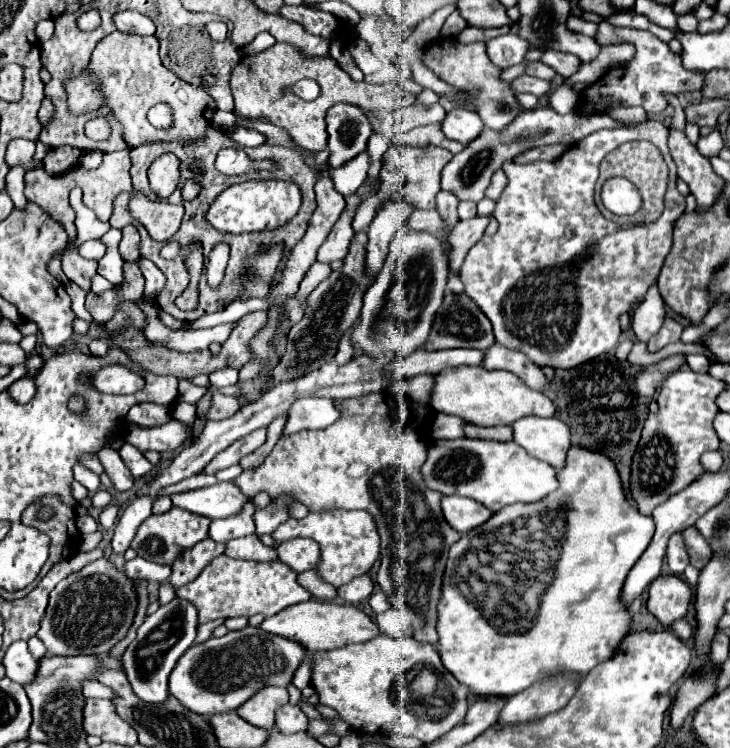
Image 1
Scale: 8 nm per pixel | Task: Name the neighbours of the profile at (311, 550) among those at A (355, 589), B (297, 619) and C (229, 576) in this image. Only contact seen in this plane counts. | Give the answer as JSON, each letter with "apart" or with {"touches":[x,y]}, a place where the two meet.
{"A":"apart","B":"apart","C":{"touches":[287,565]}}

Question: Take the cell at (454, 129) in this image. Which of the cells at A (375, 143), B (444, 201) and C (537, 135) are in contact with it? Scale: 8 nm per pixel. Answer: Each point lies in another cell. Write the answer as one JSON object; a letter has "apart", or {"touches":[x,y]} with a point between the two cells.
{"A":"apart","B":"apart","C":{"touches":[475,138]}}

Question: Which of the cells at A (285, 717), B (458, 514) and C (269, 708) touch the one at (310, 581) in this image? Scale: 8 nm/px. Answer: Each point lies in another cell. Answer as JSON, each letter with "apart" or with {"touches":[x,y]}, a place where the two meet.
{"A":"apart","B":"apart","C":"apart"}

